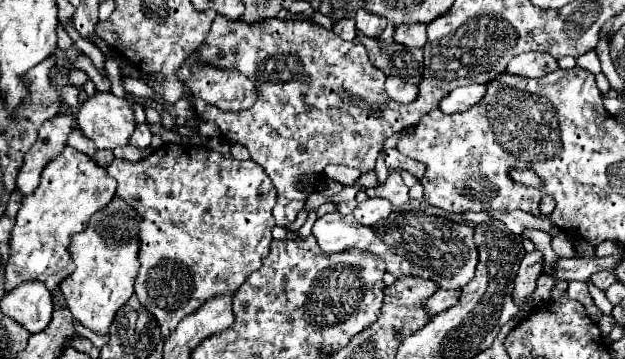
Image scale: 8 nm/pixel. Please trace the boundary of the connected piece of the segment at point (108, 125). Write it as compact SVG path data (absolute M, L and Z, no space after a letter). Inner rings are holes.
M97 93L89 97L77 111L81 133L95 143L97 149L125 147L135 131L133 109L125 99L113 93Z

